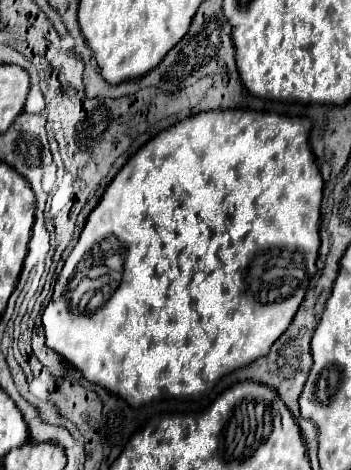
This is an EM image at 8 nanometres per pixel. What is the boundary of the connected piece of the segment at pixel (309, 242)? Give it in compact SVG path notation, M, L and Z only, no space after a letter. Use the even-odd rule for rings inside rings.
M235 108L189 116L149 140L129 158L107 186L101 202L89 214L77 246L65 260L53 288L53 298L43 312L45 344L69 364L79 368L89 382L107 388L109 392L127 400L131 406L147 404L163 392L173 396L199 396L211 390L221 376L265 356L273 342L289 328L307 292L309 280L317 272L315 262L319 254L323 178L309 144L311 128L313 124L307 118L289 118L274 112ZM229 196L239 198L241 204L227 204Z

